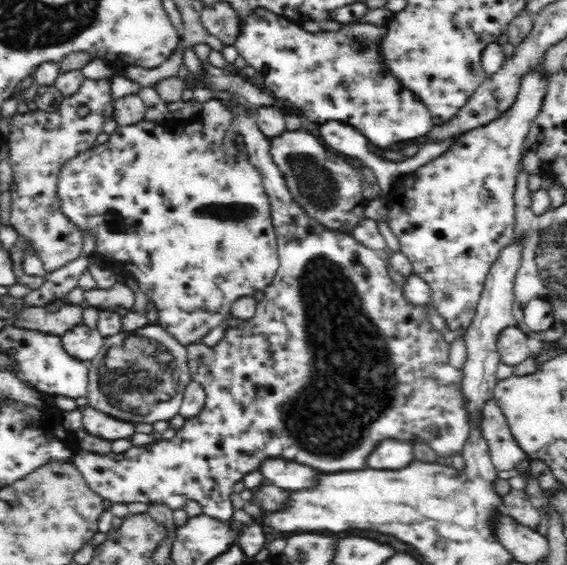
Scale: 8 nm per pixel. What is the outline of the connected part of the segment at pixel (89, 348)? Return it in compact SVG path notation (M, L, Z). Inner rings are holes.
M85 322L74 325L61 335L65 351L86 363L97 355L104 339L105 336L97 328L91 328Z

